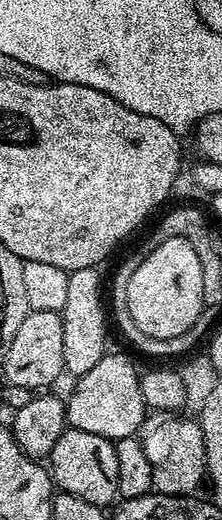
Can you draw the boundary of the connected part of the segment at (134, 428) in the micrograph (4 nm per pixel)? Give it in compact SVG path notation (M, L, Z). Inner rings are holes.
M106 351L103 359L83 376L76 378L73 394L68 394L65 420L79 431L91 431L91 435L103 435L114 443L134 436L147 416L147 406L141 390L139 369L125 353Z

